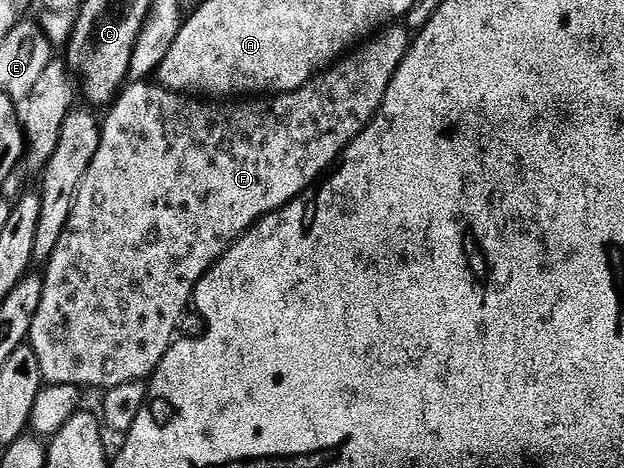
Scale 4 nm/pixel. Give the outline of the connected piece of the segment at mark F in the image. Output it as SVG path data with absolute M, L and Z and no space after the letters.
M390 25L376 32L375 37L358 46L352 53L346 54L332 67L316 75L307 85L294 91L274 94L272 97L249 97L244 101L202 101L200 98L167 89L156 81L130 82L108 108L109 116L104 116L99 153L95 153L95 161L91 161L91 169L87 169L87 177L83 177L83 185L71 209L67 229L63 229L63 237L59 237L55 253L47 260L46 267L49 268L43 271L43 301L39 301L39 309L35 313L35 321L31 325L31 333L27 340L28 346L35 349L35 357L39 357L42 380L46 384L75 385L82 389L108 389L115 385L123 385L127 381L148 380L178 338L177 326L180 325L185 310L188 307L190 310L193 291L201 278L264 215L278 211L293 199L302 198L340 160L345 150L359 137L359 133L368 129L369 122L377 115L377 110L387 97L387 89L403 57L409 51L410 42L411 31L408 26Z

